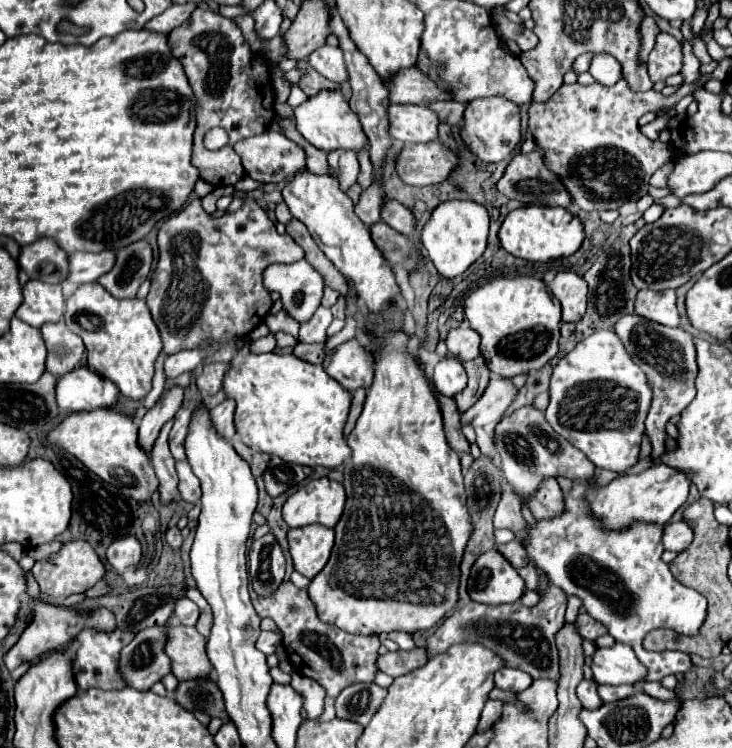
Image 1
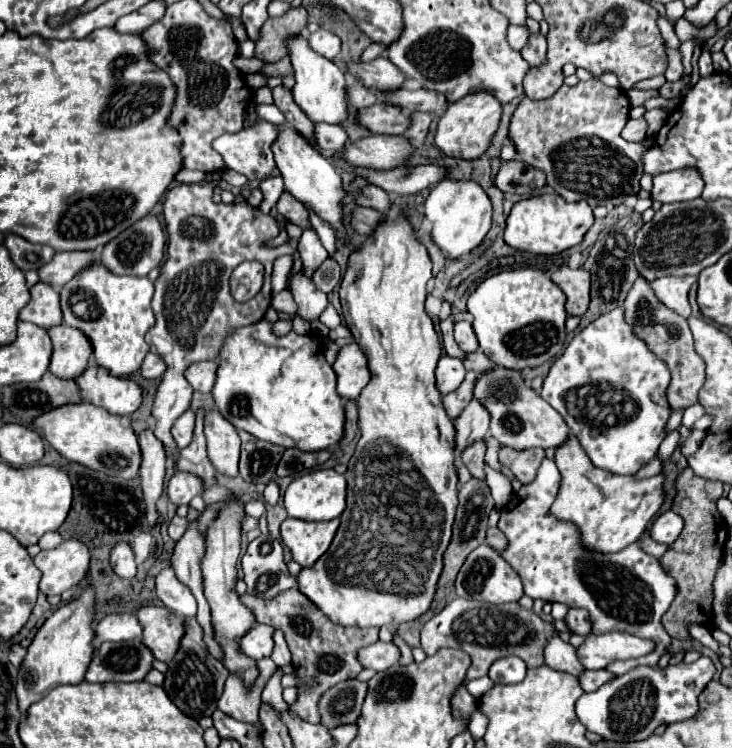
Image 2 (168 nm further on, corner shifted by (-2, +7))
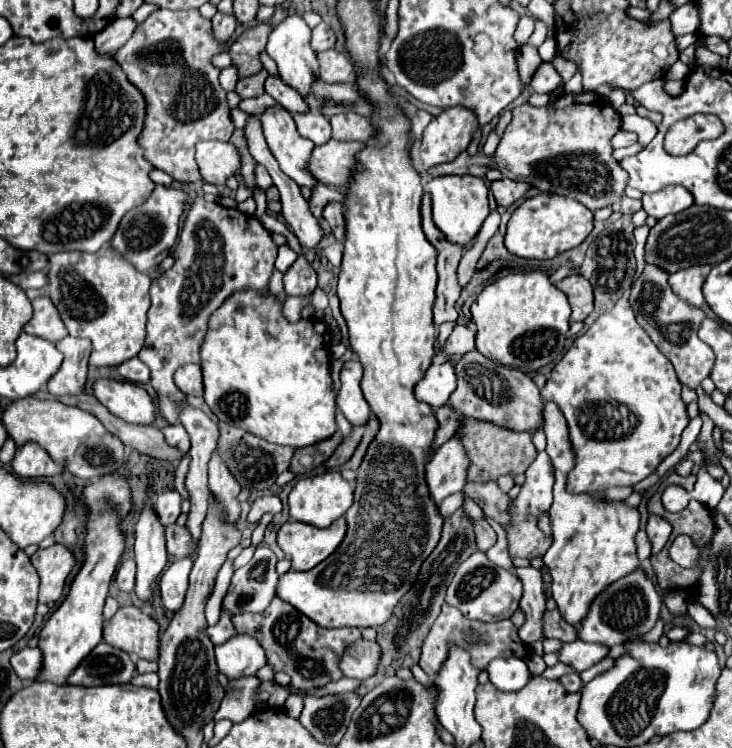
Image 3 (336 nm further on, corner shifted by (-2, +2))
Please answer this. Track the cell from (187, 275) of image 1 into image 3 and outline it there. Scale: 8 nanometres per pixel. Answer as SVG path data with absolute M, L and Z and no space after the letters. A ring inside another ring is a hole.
M202 197L192 201L174 249L176 263L152 281L152 305L146 313L146 343L138 355L150 369L152 387L160 397L160 413L168 423L174 423L174 409L170 409L166 393L178 393L172 377L178 367L200 361L198 349L206 335L210 313L238 289L268 289L276 253L278 245L256 217L208 203ZM238 277L246 283L238 283Z

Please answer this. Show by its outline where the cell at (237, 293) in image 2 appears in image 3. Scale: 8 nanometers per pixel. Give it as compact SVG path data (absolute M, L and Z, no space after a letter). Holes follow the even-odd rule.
M252 289L236 291L210 315L208 333L206 333L204 343L200 347L200 367L202 367L202 377L204 377L204 401L212 409L212 413L224 423L238 425L238 427L246 429L248 433L254 433L254 435L270 441L270 443L276 443L276 445L290 445L296 449L308 447L308 445L314 445L322 439L328 439L336 431L336 421L334 421L336 401L334 401L334 393L332 393L332 377L330 377L330 363L328 361L330 361L330 329L324 321L300 319L298 323L290 323L282 315L282 303L272 293L262 295L258 291L252 291Z

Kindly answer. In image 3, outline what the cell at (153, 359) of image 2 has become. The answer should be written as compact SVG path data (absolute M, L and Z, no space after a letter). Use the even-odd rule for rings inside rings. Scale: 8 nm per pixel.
M132 357L130 361L124 361L122 365L116 367L118 375L132 381L132 383L146 383L150 379L150 369L146 369L146 365L138 359L138 357Z

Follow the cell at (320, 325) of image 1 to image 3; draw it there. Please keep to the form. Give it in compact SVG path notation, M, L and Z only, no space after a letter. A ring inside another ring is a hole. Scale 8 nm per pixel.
M298 255L292 267L284 273L284 291L286 295L312 295L316 289L316 271L310 267L310 263L304 259L304 255Z

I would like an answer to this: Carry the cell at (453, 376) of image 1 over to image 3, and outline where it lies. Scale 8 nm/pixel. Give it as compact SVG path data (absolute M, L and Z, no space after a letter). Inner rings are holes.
M432 363L422 381L414 385L414 395L418 401L428 403L430 407L442 407L454 389L456 389L454 367L450 363Z

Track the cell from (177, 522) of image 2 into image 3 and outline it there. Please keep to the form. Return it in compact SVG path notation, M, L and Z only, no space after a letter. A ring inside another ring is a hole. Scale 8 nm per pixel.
M168 525L164 531L166 549L172 557L192 557L196 553L196 541L192 539L190 531L180 525Z

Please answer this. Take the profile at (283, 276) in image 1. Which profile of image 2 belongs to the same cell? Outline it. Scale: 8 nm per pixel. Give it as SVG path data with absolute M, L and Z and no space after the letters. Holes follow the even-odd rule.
M304 230L302 232L298 250L300 250L300 260L302 260L302 274L306 278L312 278L314 272L318 270L318 266L328 258L328 252L320 244L318 234L314 230Z

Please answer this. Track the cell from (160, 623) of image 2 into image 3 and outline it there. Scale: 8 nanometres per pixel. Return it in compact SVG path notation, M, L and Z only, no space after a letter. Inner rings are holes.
M132 605L120 607L116 615L106 621L102 639L140 659L156 661L158 657L158 623Z

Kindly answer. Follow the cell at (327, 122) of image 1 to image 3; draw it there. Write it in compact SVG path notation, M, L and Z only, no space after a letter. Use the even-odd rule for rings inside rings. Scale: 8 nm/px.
M288 15L282 23L278 23L272 29L272 33L268 37L266 51L276 61L280 77L290 87L294 87L300 95L306 95L312 81L314 81L314 75L318 71L318 59L316 59L316 53L310 47L310 27L306 25L306 21L300 15Z

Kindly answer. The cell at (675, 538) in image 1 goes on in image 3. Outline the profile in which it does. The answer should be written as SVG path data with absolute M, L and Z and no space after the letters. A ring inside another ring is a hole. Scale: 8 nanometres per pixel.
M650 515L648 523L646 523L646 533L652 541L652 553L658 553L664 547L664 543L668 541L668 537L672 533L672 527L666 519L662 519L658 515Z

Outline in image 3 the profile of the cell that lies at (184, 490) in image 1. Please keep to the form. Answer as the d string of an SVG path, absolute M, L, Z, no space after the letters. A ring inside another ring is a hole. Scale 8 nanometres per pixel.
M164 491L164 493L160 493L154 499L152 509L154 509L154 513L158 515L158 519L160 519L160 523L164 527L172 525L178 519L178 515L180 515L180 503L182 503L182 497L180 497L178 491Z

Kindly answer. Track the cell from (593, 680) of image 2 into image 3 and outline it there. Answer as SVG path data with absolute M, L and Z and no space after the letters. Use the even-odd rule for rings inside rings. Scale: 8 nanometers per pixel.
M578 673L562 675L562 677L560 677L560 681L562 681L562 687L564 687L568 693L574 693L574 691L580 691L580 689L582 689L582 681L580 681Z

